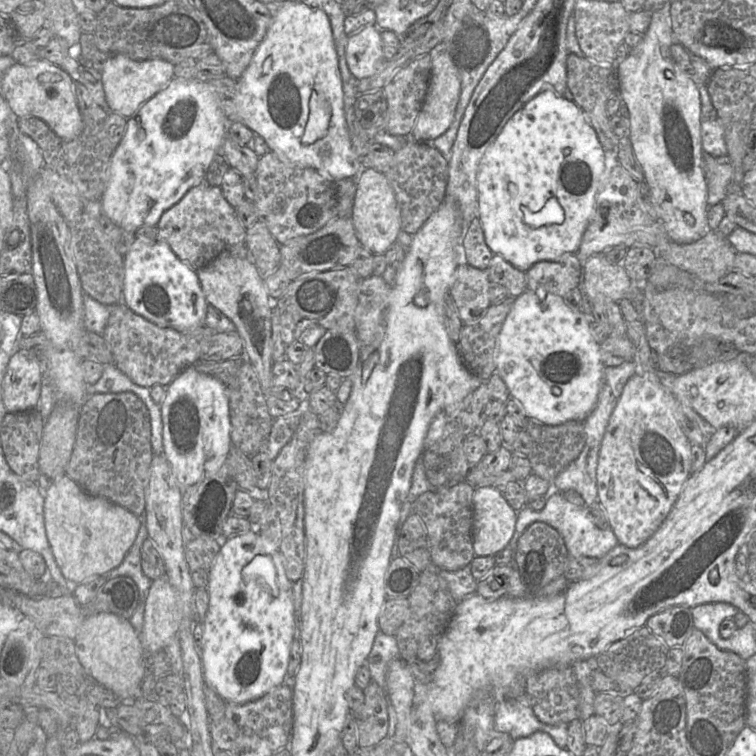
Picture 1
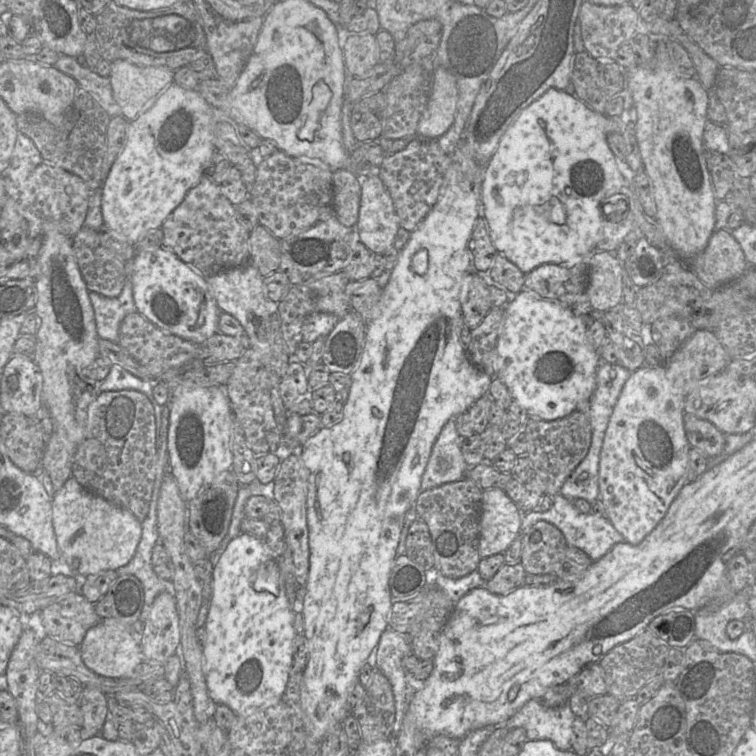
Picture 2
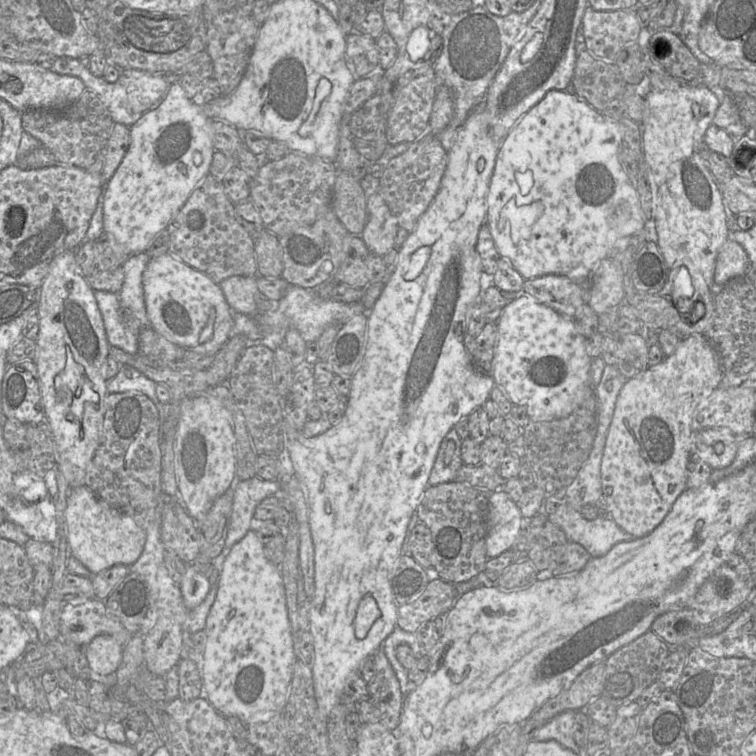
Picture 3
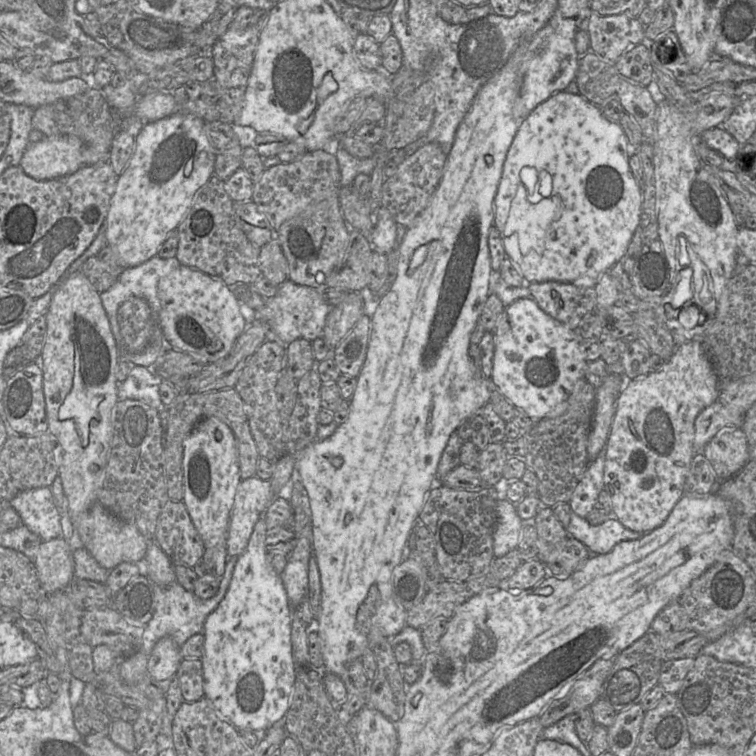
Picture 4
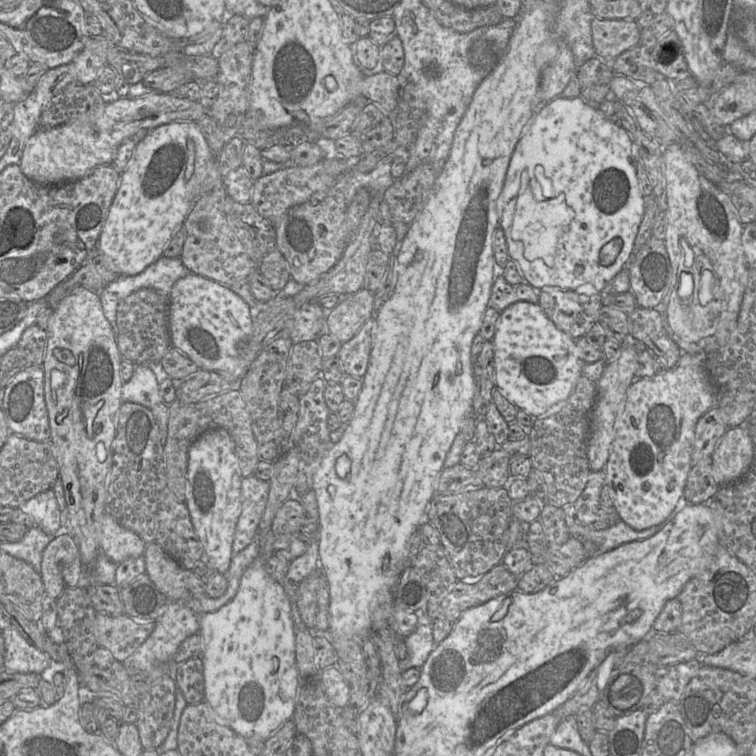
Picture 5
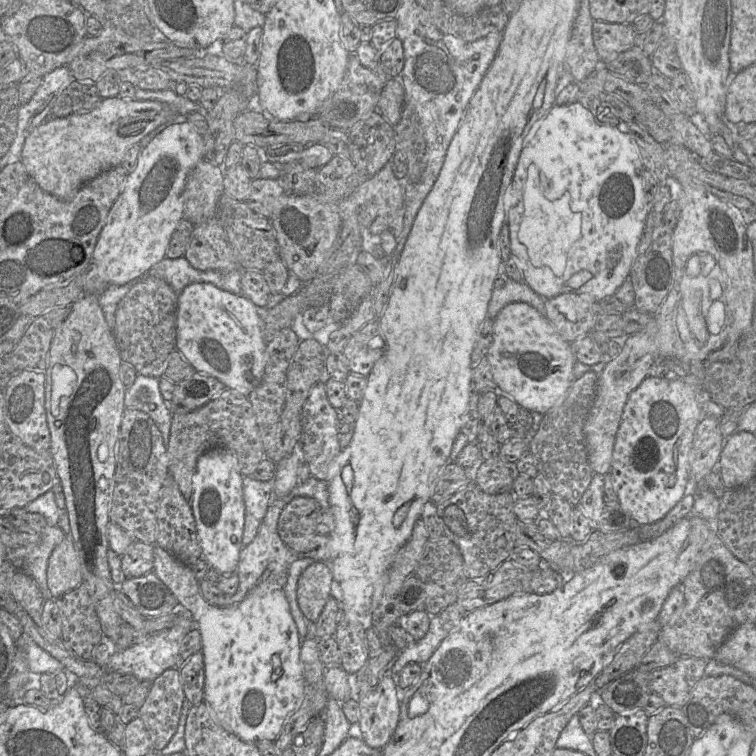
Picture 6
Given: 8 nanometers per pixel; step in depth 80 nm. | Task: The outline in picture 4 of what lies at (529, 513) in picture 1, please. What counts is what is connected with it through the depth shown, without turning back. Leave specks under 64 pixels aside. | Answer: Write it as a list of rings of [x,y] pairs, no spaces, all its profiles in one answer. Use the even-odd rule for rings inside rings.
[[[574,512],[566,531],[569,536],[582,542],[591,554],[606,554],[621,541],[635,540],[645,535],[629,530],[614,517],[600,525],[592,525]]]

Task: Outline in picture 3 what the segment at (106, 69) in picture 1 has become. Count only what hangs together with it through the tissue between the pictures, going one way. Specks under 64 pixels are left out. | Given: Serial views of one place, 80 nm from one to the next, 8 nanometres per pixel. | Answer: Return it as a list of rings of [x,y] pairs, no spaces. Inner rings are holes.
[[[121,69],[118,80],[125,88],[129,105],[136,114],[156,108],[170,87],[165,74],[153,74],[139,69]]]

